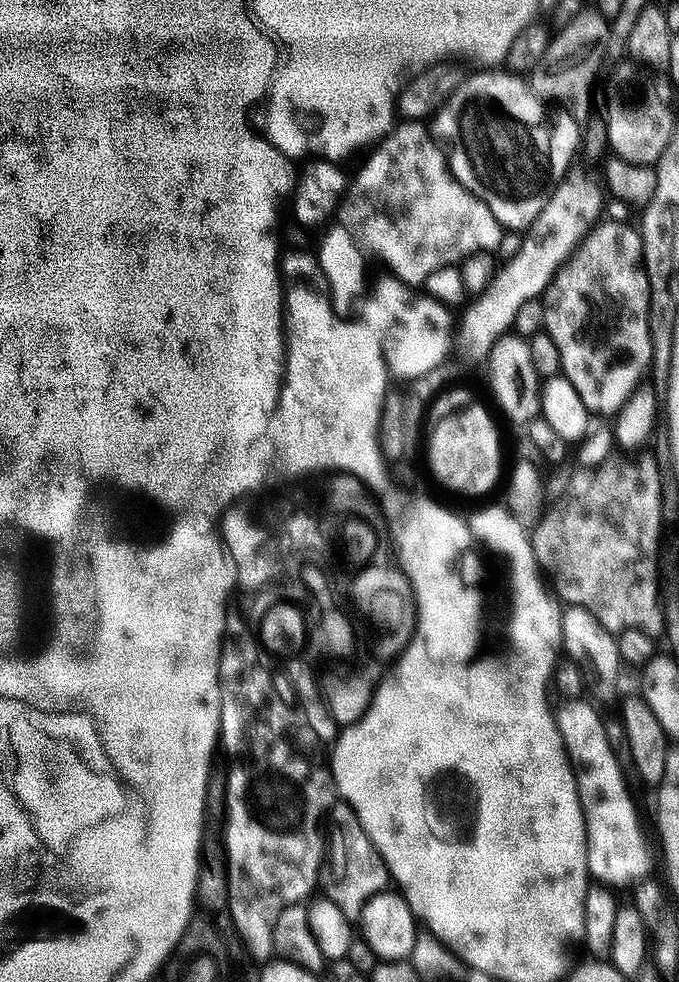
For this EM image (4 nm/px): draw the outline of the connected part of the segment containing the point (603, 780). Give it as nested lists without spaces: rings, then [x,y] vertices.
[[[584,698],[564,700],[561,708],[555,709],[554,715],[558,734],[562,734],[564,749],[568,751],[568,759],[575,768],[576,789],[586,830],[588,874],[593,881],[605,886],[632,886],[649,875],[651,856],[654,854],[648,850],[640,816],[632,802],[633,791],[624,781],[614,753],[606,742],[606,730],[603,729],[605,717],[600,716],[595,703],[587,704],[586,701]]]

